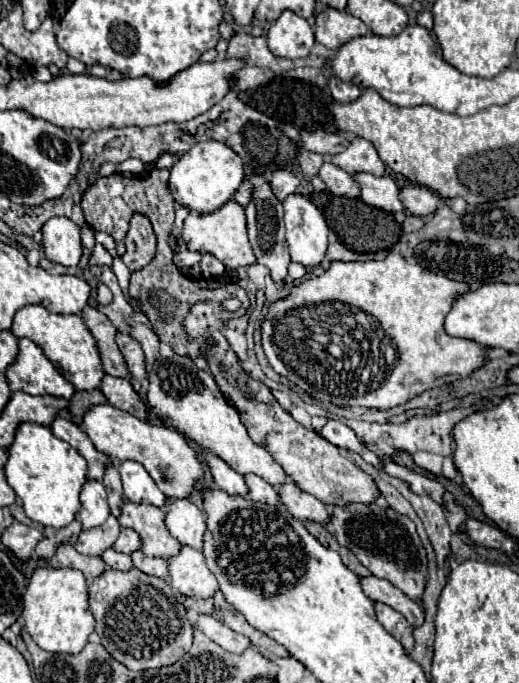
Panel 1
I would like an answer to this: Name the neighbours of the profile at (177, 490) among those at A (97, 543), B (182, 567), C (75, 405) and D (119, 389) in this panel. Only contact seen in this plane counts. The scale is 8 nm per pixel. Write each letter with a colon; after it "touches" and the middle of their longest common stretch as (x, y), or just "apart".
A: apart
B: apart
C: touches (88, 408)
D: touches (126, 412)

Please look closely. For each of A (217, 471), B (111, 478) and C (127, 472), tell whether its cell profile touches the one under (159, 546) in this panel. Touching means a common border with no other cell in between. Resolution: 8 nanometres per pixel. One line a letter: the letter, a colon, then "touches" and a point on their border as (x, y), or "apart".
A: apart
B: touches (120, 507)
C: touches (144, 503)

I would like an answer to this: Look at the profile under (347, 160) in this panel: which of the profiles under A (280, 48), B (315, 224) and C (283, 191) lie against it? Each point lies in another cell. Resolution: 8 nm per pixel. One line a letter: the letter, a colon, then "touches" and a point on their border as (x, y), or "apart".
A: apart
B: apart
C: apart

